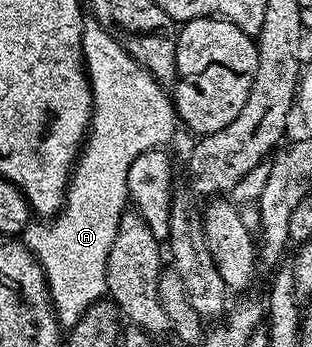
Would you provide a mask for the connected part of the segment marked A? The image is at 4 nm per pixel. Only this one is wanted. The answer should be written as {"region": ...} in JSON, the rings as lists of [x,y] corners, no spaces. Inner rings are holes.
{"region":[[[92,18],[87,19],[82,25],[82,58],[86,70],[86,76],[90,79],[90,93],[94,99],[94,109],[90,111],[90,127],[87,131],[85,141],[75,159],[74,167],[70,174],[70,183],[66,186],[66,199],[62,201],[62,209],[53,218],[47,219],[45,222],[31,222],[26,225],[26,229],[20,234],[20,239],[30,253],[38,259],[38,265],[44,270],[46,275],[46,285],[50,291],[50,302],[57,315],[58,323],[63,329],[69,330],[74,323],[78,321],[84,314],[84,310],[88,310],[88,306],[92,306],[96,301],[103,299],[107,295],[106,290],[106,267],[108,266],[108,250],[112,248],[112,238],[116,238],[116,226],[120,226],[120,218],[122,213],[128,208],[128,170],[132,166],[132,162],[136,162],[136,158],[140,158],[140,154],[145,152],[153,152],[161,149],[164,144],[168,143],[174,136],[174,127],[179,127],[180,121],[174,110],[174,101],[168,95],[167,89],[155,80],[152,74],[148,74],[148,70],[144,70],[139,66],[129,54],[120,46],[120,42],[116,42],[116,38],[112,38],[112,34],[108,34],[108,30],[104,30],[104,26],[100,26]]]}

